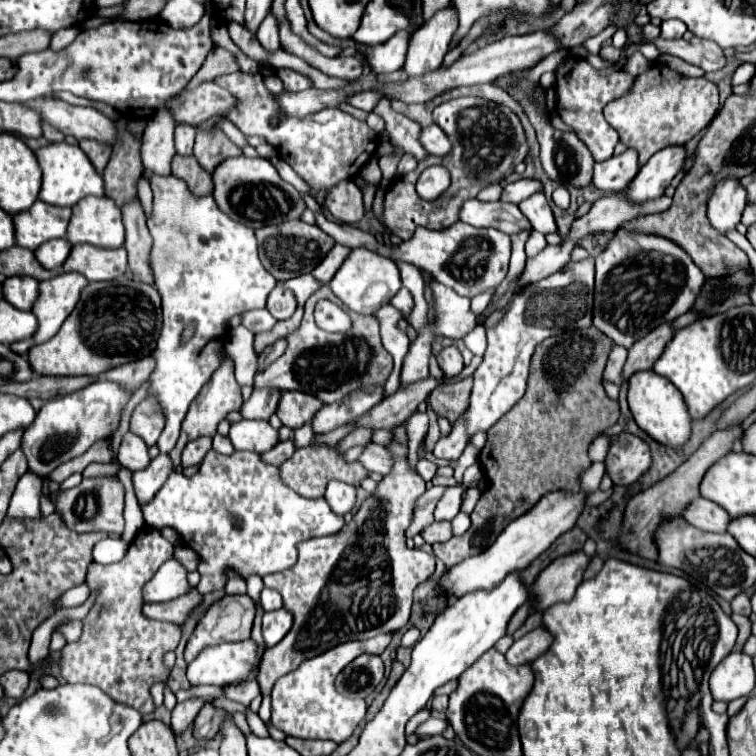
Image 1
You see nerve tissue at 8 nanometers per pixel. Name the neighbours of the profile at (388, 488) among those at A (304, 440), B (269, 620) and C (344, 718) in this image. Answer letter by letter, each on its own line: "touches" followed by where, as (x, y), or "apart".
A: apart
B: touches (288, 630)
C: touches (326, 651)

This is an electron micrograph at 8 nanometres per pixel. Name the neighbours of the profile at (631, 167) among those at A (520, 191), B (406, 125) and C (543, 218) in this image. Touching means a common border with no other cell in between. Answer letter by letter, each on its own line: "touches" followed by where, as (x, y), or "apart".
A: apart
B: apart
C: apart

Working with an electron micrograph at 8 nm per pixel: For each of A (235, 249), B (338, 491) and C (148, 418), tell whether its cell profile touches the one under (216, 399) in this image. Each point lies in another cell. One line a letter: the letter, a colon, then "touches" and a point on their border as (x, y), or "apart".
A: touches (190, 404)
B: apart
C: apart

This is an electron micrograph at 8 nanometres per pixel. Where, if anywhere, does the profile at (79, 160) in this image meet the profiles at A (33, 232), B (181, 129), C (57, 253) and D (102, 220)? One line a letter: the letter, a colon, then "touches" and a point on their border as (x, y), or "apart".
A: touches (52, 204)
B: apart
C: apart
D: touches (86, 196)

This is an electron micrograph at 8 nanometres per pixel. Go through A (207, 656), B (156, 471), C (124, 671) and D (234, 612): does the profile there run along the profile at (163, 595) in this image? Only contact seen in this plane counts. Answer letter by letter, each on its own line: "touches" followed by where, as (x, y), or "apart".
A: apart
B: apart
C: touches (152, 577)
D: apart

